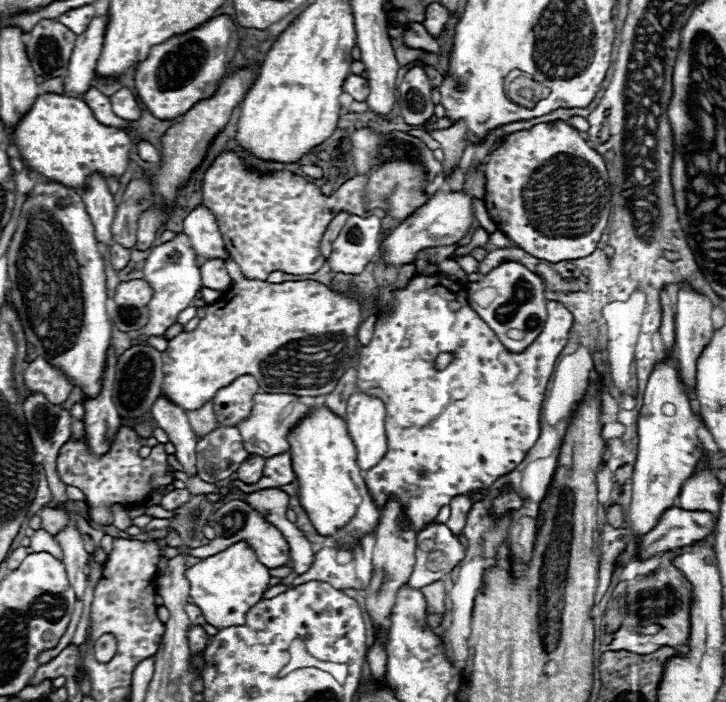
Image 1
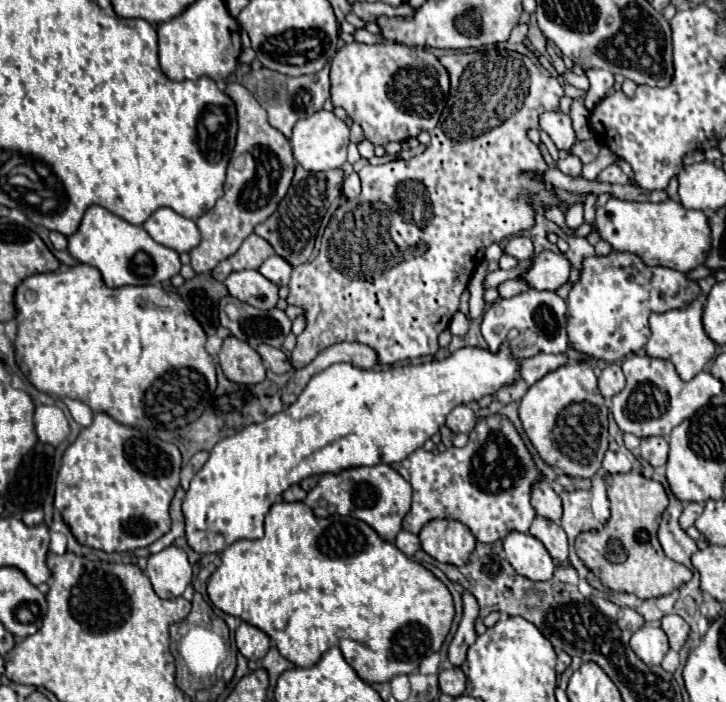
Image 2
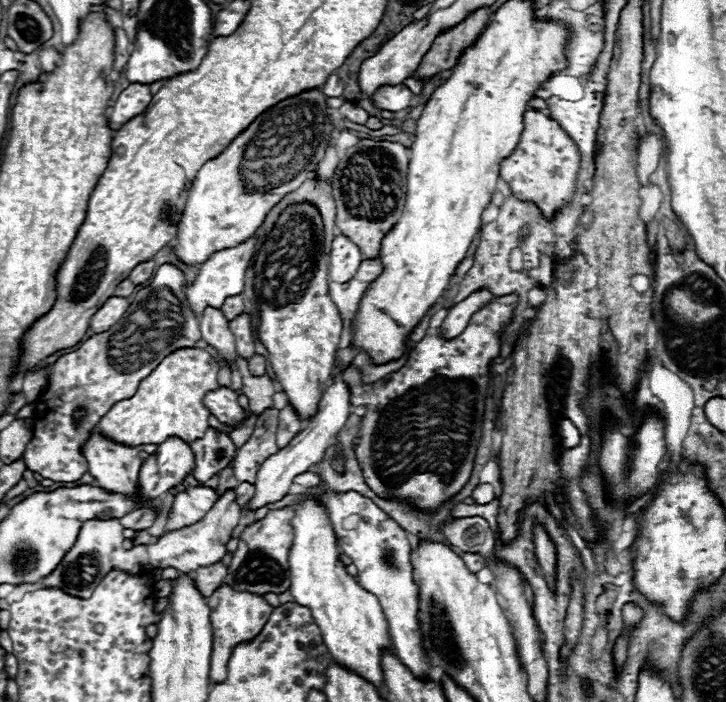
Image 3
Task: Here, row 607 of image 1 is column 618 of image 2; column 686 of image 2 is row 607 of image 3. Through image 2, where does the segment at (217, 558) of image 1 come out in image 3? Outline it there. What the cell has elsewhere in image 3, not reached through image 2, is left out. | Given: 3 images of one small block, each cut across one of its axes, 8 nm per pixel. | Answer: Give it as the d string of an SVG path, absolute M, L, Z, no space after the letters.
M220 586L212 596L206 598L206 604L210 608L210 624L212 624L212 658L210 658L210 684L222 682L226 678L226 664L232 656L232 650L238 644L250 642L252 638L256 638L260 634L260 630L266 626L270 614L272 614L272 606L256 594L248 594L248 592L236 592L230 586Z

